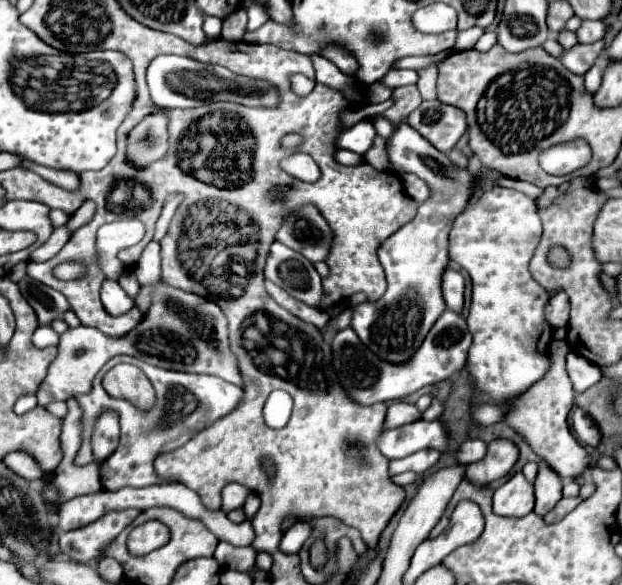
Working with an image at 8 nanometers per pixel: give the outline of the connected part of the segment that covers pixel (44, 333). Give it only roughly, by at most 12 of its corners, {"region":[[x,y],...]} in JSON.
{"region":[[39,325],[33,333],[37,347],[57,345],[59,335],[49,325]]}

